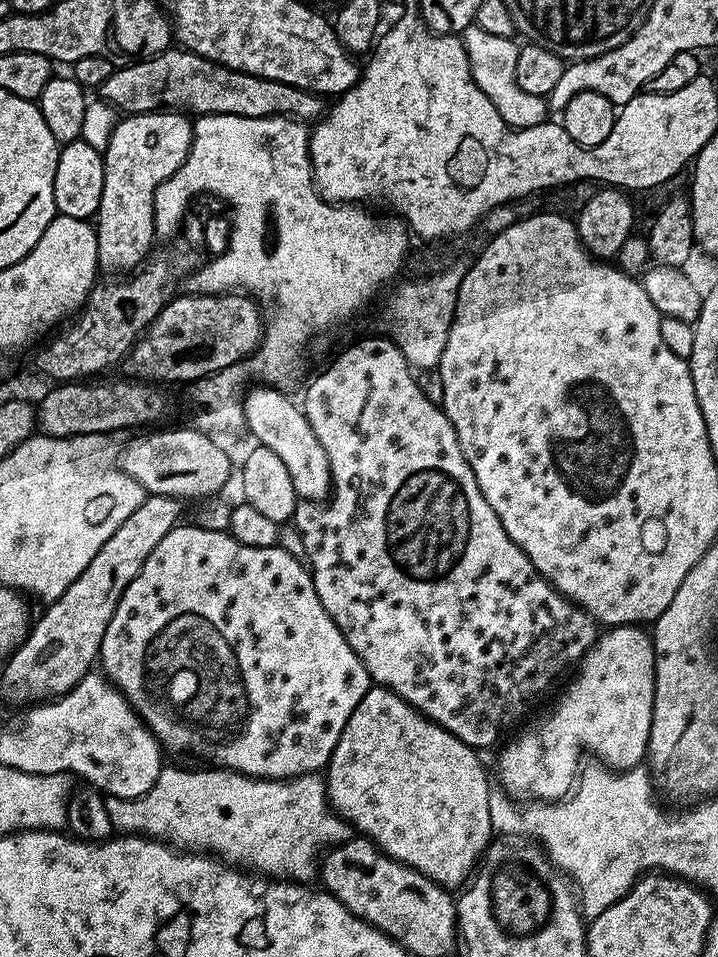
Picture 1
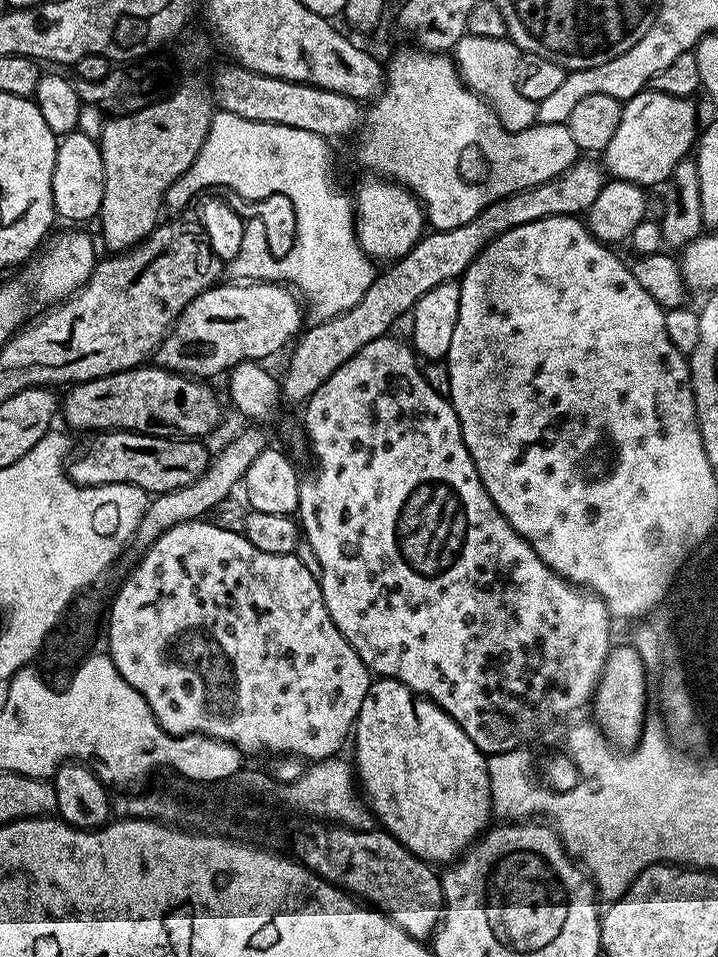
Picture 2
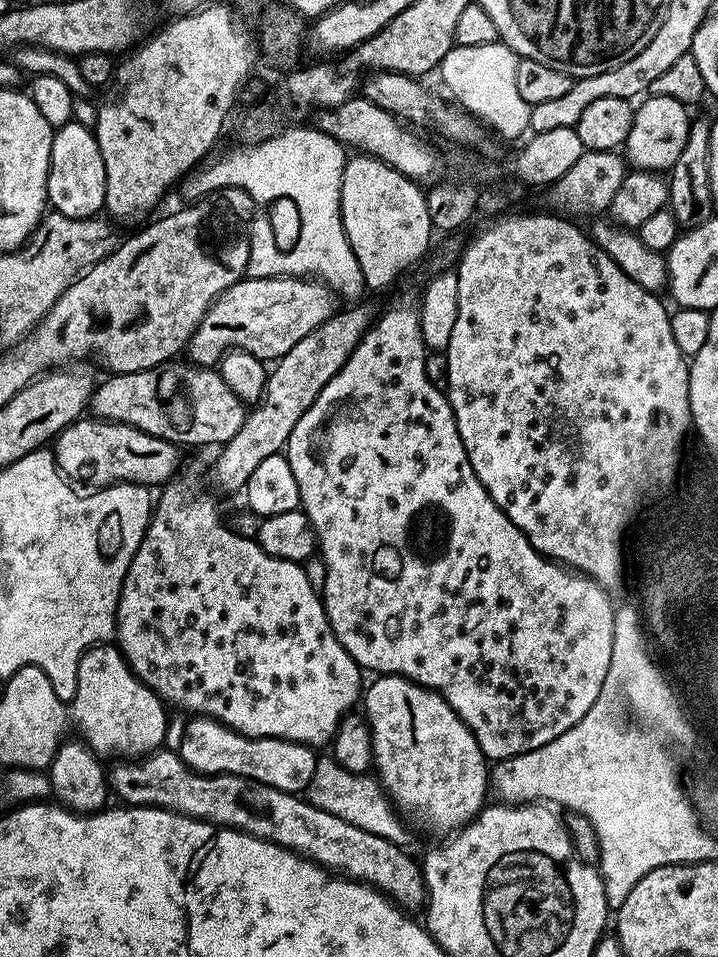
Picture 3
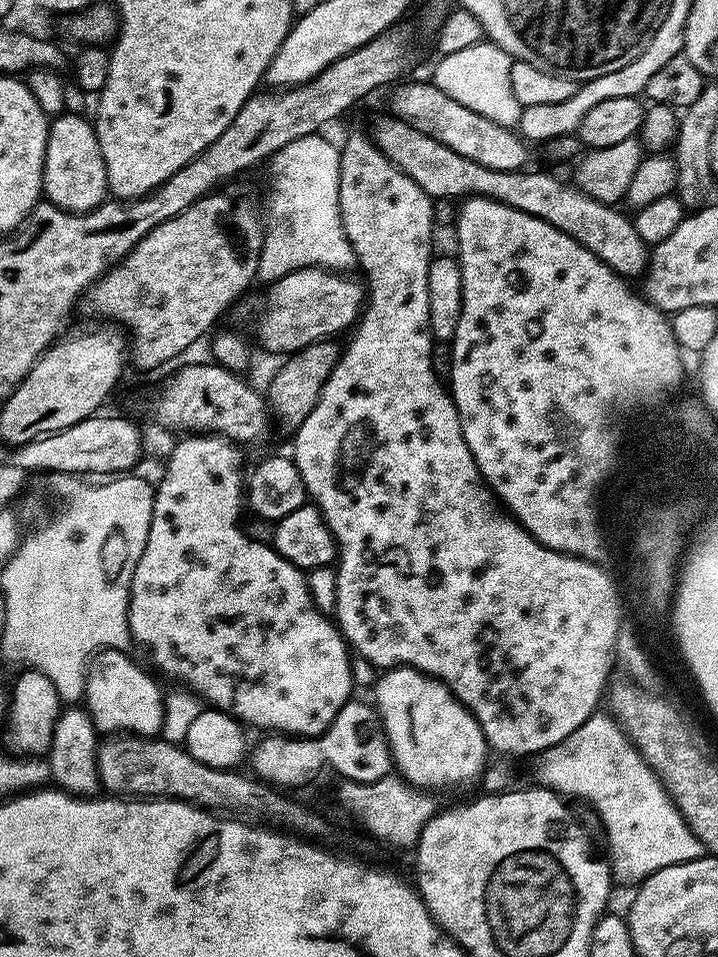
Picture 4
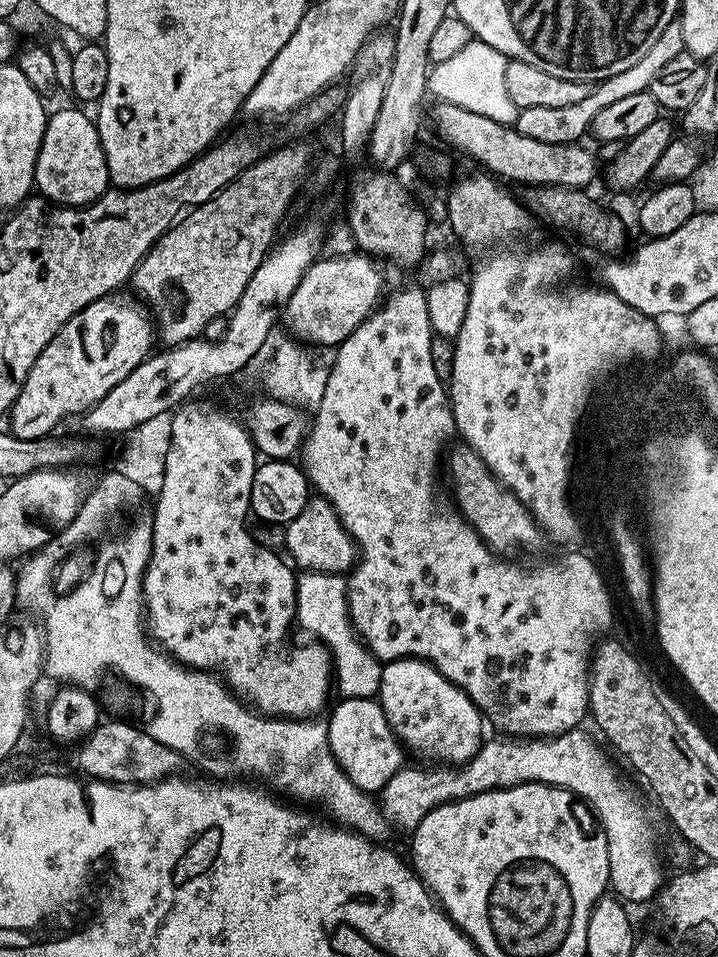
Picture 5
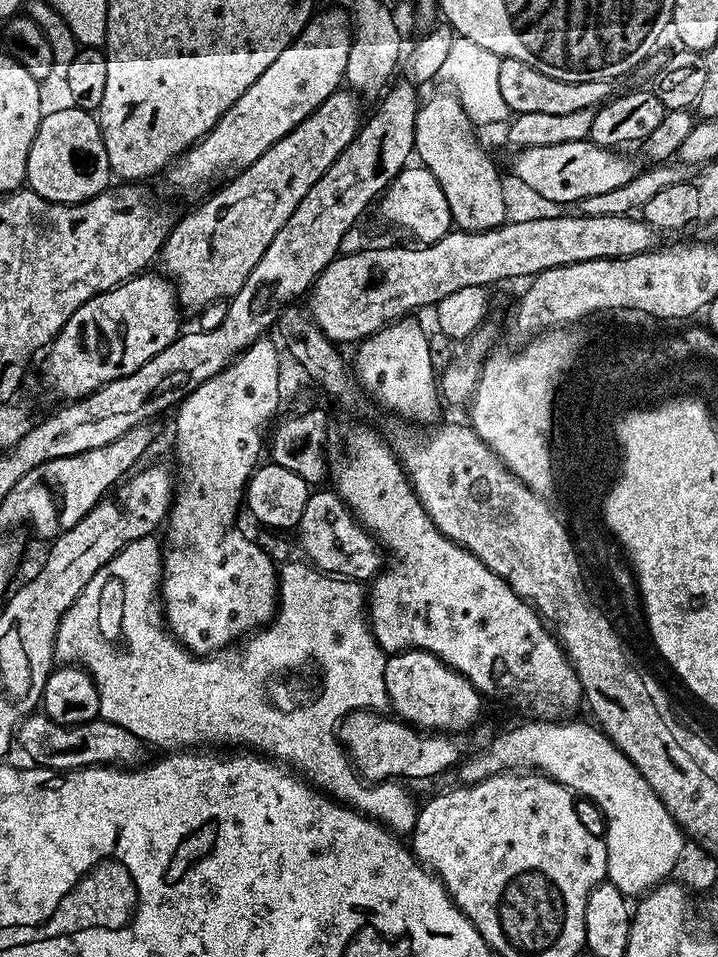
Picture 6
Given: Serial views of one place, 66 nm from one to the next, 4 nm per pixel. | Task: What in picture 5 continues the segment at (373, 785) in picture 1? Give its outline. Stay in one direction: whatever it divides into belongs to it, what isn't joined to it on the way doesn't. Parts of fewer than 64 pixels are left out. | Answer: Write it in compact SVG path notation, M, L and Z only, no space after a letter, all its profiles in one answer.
M389 660L380 670L380 691L378 702L390 722L392 732L409 753L417 752L428 762L443 762L448 766L465 764L480 749L486 739L486 721L480 715L478 706L464 691L426 660Z

